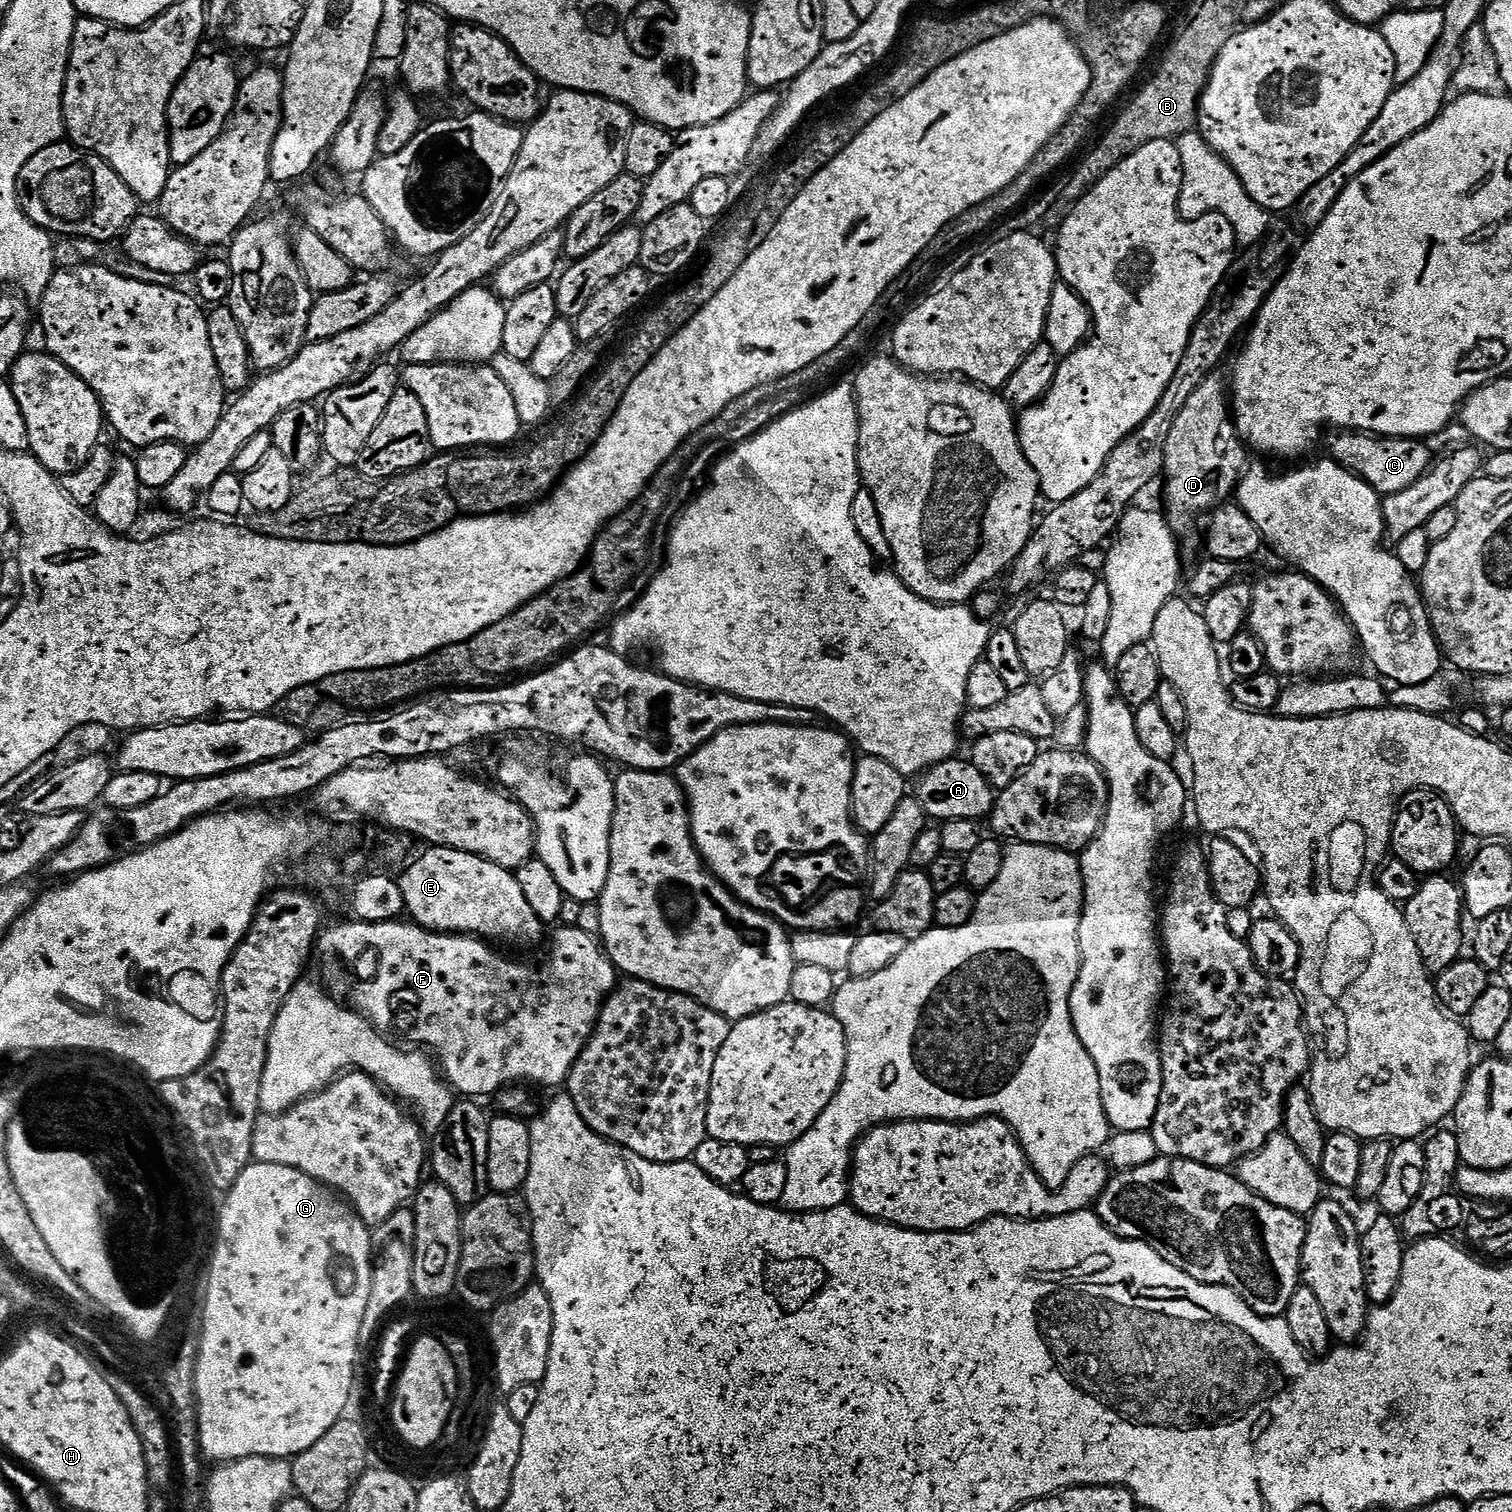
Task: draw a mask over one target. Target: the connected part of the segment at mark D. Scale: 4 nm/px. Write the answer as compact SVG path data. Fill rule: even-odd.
M1220 374L1207 376L1198 390L1190 394L1186 406L1182 406L1182 414L1174 421L1174 427L1166 437L1166 458L1164 459L1164 471L1162 473L1162 485L1164 484L1164 504L1169 526L1176 534L1188 532L1192 528L1192 512L1211 513L1221 502L1227 501L1235 493L1240 485L1240 479L1250 467L1249 449L1239 432L1236 431L1236 421L1230 407L1230 384Z

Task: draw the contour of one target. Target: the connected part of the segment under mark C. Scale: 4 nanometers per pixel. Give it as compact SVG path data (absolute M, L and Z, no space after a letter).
M1336 430L1331 433L1328 440L1327 455L1335 464L1341 464L1350 474L1362 478L1381 497L1398 494L1398 490L1407 490L1414 486L1426 474L1434 463L1434 453L1429 450L1424 440L1411 440L1410 438L1394 438L1393 436L1374 436L1371 432L1353 432L1351 430Z

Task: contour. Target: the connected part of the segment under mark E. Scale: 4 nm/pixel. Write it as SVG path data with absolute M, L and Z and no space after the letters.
M428 846L423 850L425 852L416 861L413 859L398 876L405 913L420 927L431 932L487 938L492 942L539 942L540 935L546 932L545 925L540 923L538 914L534 914L530 902L522 895L522 886L518 886L513 869L453 848Z

